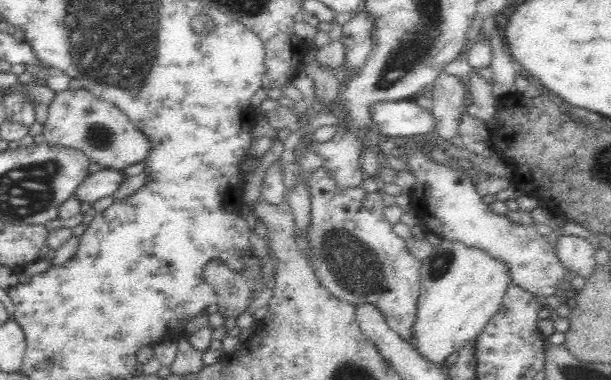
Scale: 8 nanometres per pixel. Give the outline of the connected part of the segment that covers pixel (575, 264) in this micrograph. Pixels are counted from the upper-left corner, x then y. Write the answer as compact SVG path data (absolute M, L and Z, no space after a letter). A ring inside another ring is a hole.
M559 234L555 248L556 255L561 257L561 261L565 261L568 268L583 277L591 272L595 264L594 250L595 248L587 239L562 234Z

